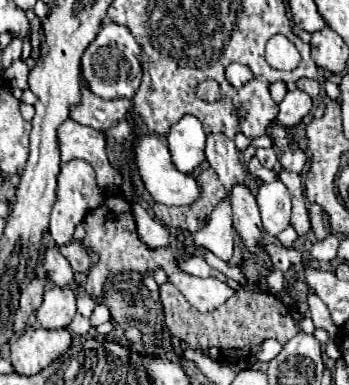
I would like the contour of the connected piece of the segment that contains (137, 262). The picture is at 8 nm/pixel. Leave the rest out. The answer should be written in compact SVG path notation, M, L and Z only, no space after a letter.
M108 195L104 205L90 211L84 217L84 227L86 227L86 239L84 239L84 247L92 249L94 253L100 255L100 261L88 271L88 279L86 279L86 293L92 297L100 297L104 291L104 281L110 275L120 275L120 273L148 273L154 271L158 267L162 267L168 273L168 279L172 285L176 285L182 293L186 293L186 275L178 271L176 261L180 259L180 253L176 249L168 249L168 247L160 247L160 249L148 249L136 235L136 225L134 225L134 217L132 217L132 209L124 199L118 199L116 195Z

